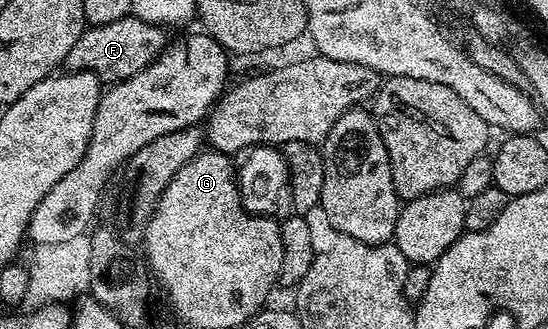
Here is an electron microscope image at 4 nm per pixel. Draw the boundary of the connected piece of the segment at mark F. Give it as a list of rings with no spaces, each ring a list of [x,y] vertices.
[[[135,16],[115,19],[115,23],[89,25],[75,39],[75,47],[65,57],[64,68],[69,71],[88,71],[105,83],[116,83],[135,76],[156,60],[167,46],[166,30]]]

